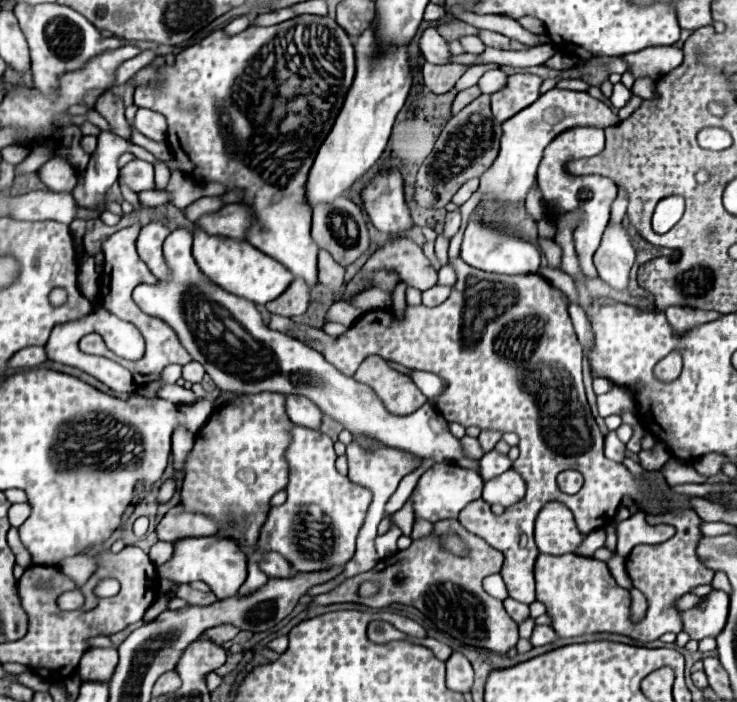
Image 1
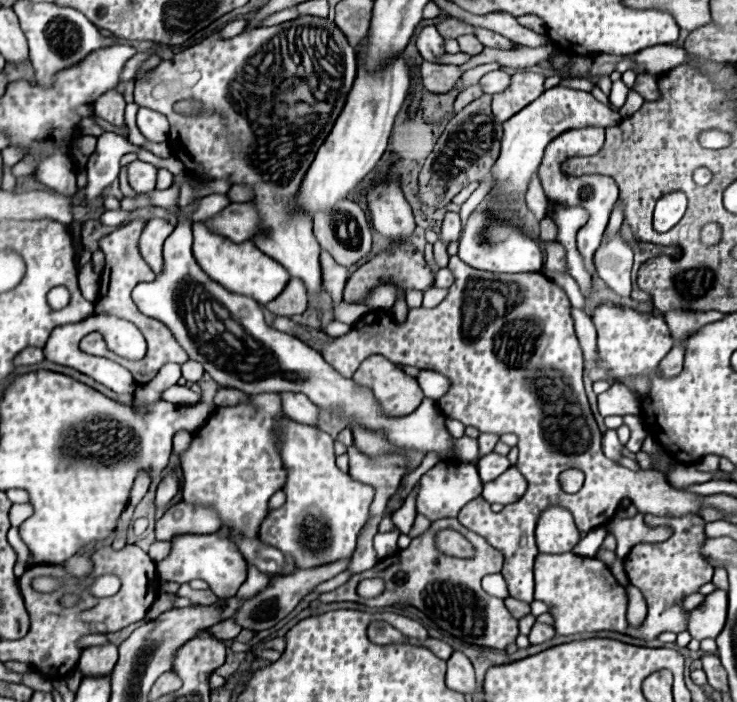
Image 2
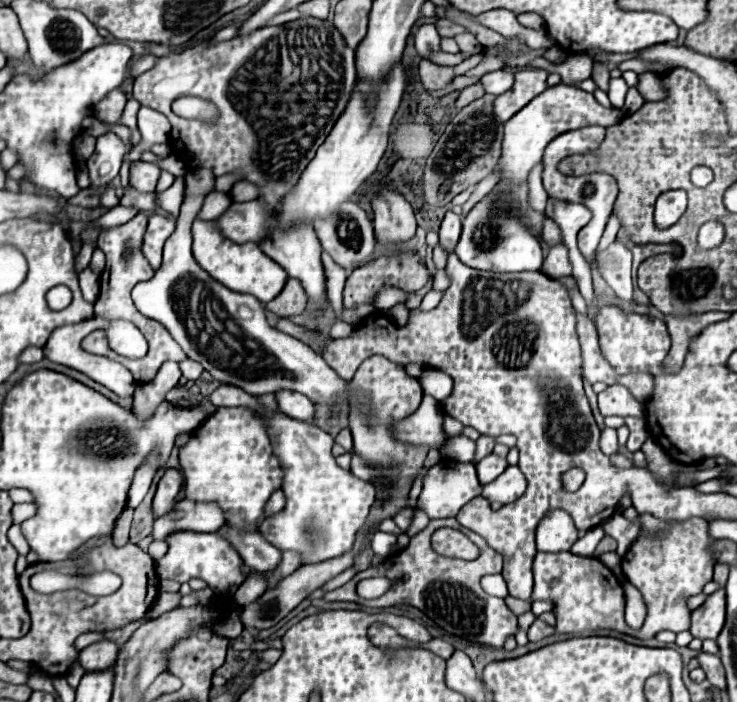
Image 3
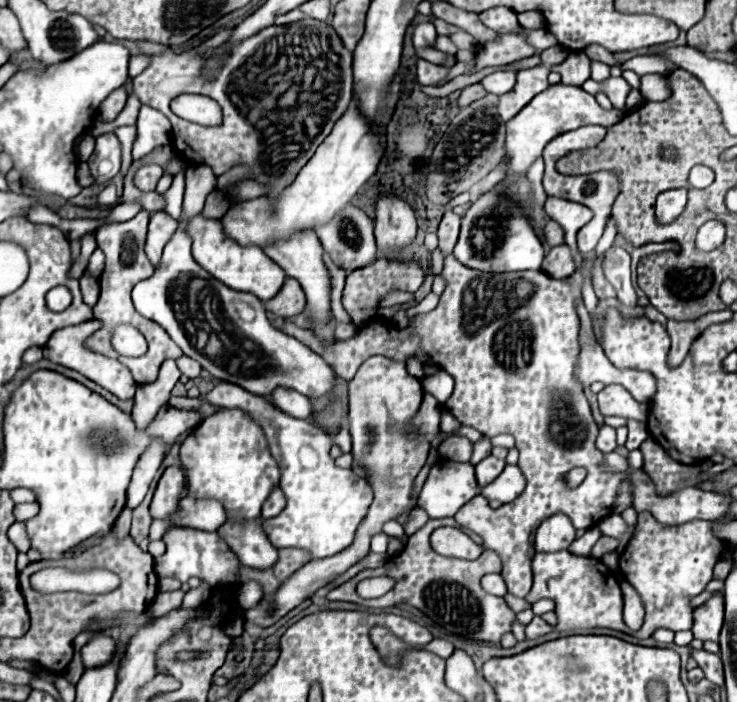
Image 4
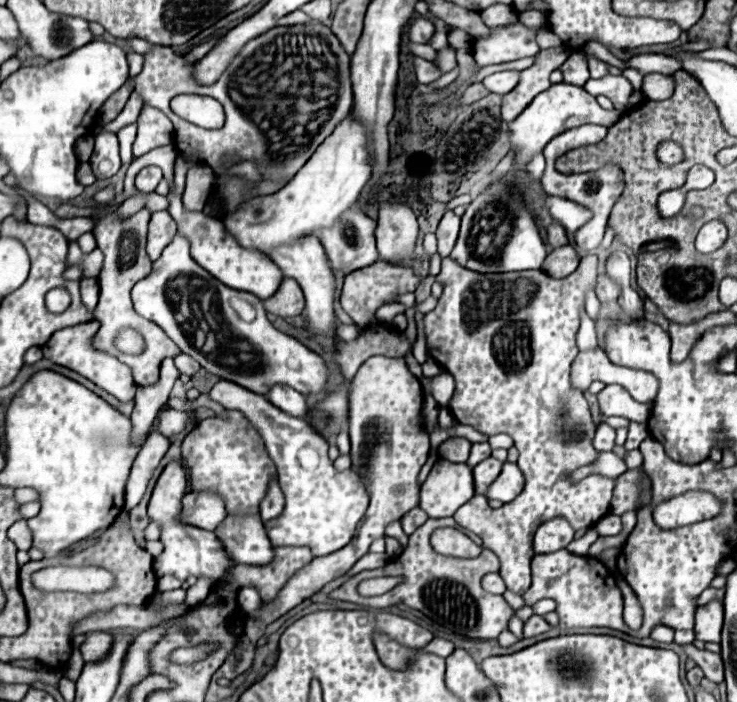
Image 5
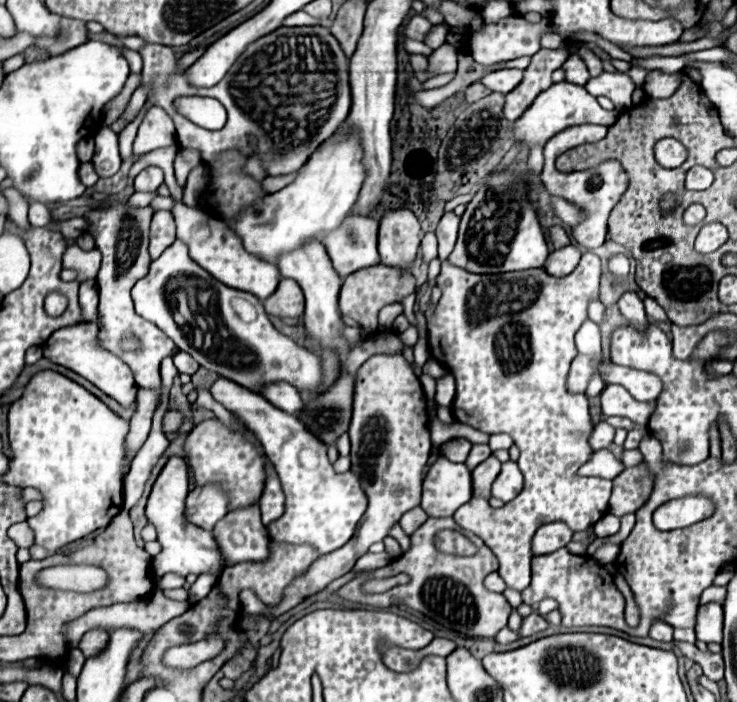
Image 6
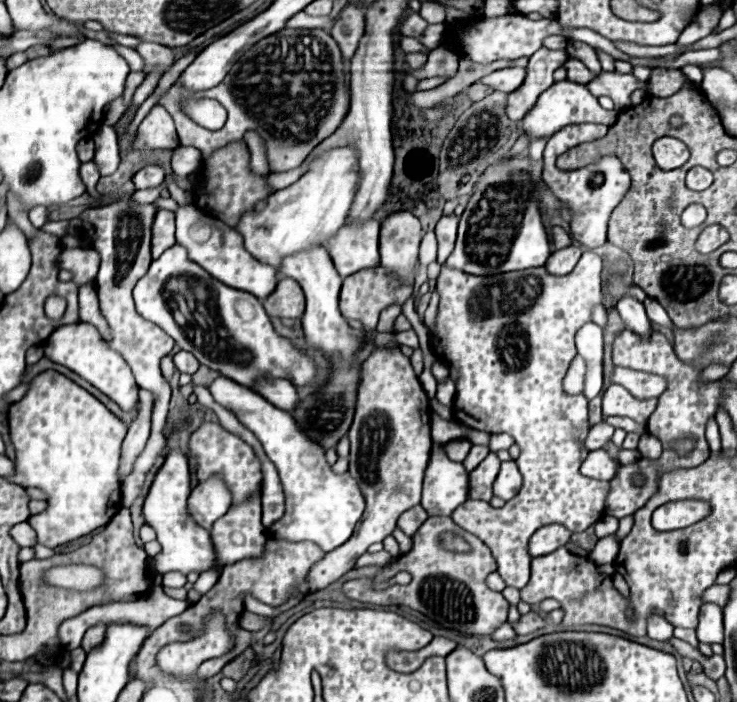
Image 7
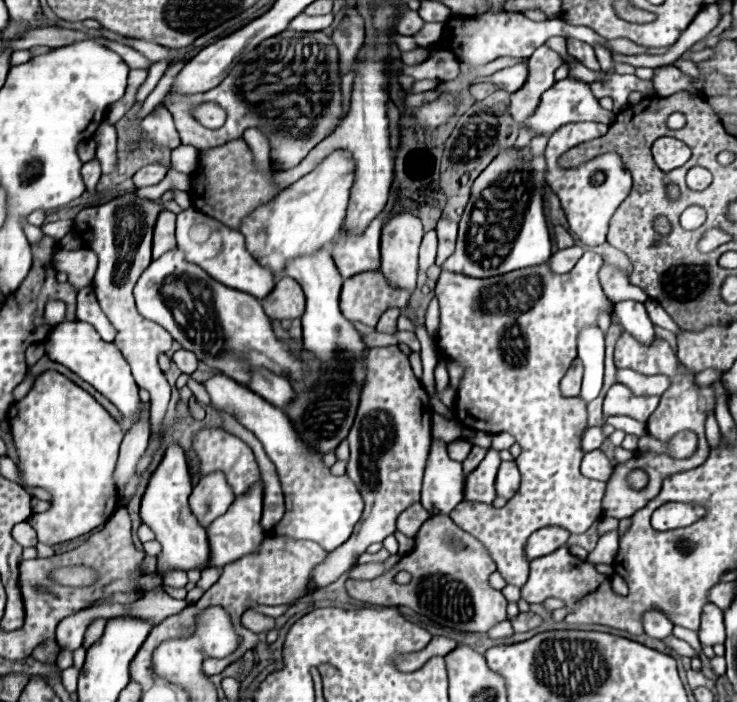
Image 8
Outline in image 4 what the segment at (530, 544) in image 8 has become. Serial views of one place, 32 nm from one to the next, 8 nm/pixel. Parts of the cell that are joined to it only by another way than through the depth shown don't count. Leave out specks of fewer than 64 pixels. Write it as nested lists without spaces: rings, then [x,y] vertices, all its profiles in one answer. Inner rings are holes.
[[[554,514],[536,530],[536,552],[560,552],[576,540],[576,528],[566,514]]]

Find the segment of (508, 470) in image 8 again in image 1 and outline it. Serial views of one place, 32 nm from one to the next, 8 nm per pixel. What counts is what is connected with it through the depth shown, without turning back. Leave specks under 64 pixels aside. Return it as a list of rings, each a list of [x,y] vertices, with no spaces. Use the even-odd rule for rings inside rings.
[[[504,472],[502,476],[496,476],[494,480],[484,482],[484,492],[482,492],[482,500],[488,502],[490,506],[500,504],[504,508],[516,504],[518,500],[522,500],[522,496],[526,494],[526,484],[524,480],[514,472]]]

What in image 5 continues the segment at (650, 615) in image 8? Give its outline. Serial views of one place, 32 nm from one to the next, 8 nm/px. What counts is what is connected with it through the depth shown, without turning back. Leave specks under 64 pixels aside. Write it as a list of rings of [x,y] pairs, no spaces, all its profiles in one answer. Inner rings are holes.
[[[658,626],[658,628],[654,628],[654,632],[650,634],[650,638],[654,638],[656,642],[670,644],[672,638],[674,638],[674,630],[672,628],[666,628],[666,626]]]

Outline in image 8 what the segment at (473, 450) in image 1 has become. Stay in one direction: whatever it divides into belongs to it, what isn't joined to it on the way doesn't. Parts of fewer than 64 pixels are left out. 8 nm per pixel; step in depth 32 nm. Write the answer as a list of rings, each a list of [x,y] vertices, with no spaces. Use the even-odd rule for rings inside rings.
[[[466,440],[450,442],[450,444],[448,444],[448,456],[450,456],[452,460],[456,460],[456,462],[464,462],[466,456],[470,454],[470,448],[472,448],[472,444],[466,442]]]

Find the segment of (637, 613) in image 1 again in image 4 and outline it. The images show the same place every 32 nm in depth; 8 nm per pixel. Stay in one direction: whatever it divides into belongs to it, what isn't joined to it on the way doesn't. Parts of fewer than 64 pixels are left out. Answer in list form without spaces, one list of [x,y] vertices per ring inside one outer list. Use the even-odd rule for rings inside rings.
[[[626,580],[620,582],[620,588],[624,594],[624,622],[632,630],[639,630],[645,616],[645,609],[640,596],[638,596],[638,592],[634,592],[634,588],[630,588],[630,584],[626,584]]]

